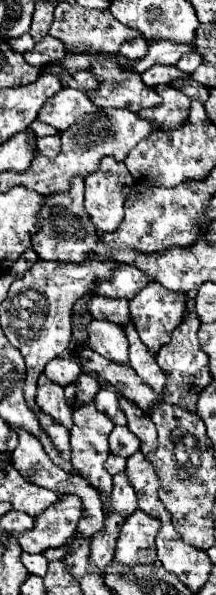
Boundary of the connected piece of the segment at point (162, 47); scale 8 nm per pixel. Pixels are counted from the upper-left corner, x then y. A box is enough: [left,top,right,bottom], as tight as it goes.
[131,40,195,74]

